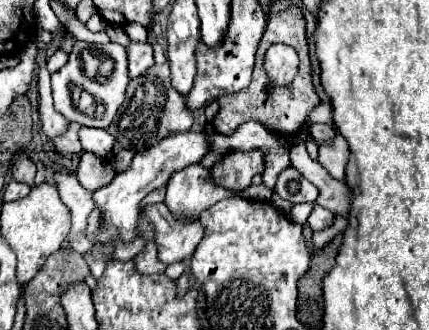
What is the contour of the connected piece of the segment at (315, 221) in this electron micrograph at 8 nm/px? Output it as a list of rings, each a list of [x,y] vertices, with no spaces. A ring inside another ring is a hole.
[[[315,204],[315,208],[313,208],[313,212],[311,212],[311,216],[309,216],[307,222],[313,228],[313,232],[321,232],[327,226],[331,226],[333,220],[335,220],[335,214],[333,212],[329,212],[327,208],[321,208],[319,204]]]

